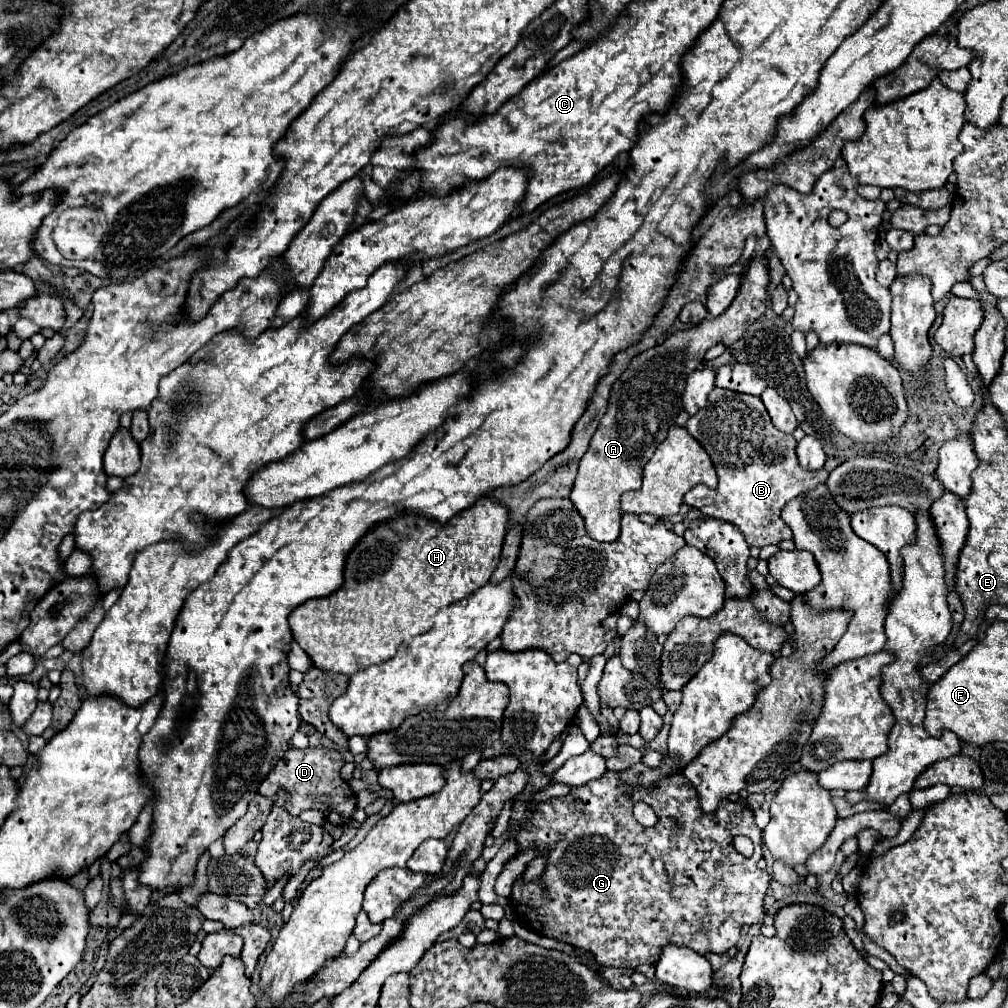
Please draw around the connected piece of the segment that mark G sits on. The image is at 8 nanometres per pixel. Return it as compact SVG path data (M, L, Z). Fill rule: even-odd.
M605 772L585 786L571 788L567 796L539 804L529 820L525 820L529 800L513 804L511 826L521 826L517 834L521 850L539 846L539 852L547 852L547 866L541 878L529 884L519 880L513 886L511 906L523 926L593 952L599 966L637 968L639 964L655 964L661 950L669 944L691 948L697 954L725 954L737 944L743 926L763 924L767 914L763 900L771 876L757 868L763 856L763 832L755 824L749 806L725 800L717 814L701 814L697 810L697 794L693 794L693 786L681 774L667 778L649 792L637 790L633 796L621 794L617 786L611 786L611 780L617 780L617 774ZM637 800L647 802L659 816L653 828L645 828L633 818L633 804ZM737 834L753 840L755 854L751 858L733 848Z

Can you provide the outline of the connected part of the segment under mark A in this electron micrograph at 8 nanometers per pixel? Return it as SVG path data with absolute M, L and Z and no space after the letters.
M763 256L749 264L749 272L741 280L741 288L731 306L717 318L705 318L699 326L671 334L663 344L641 352L619 376L611 388L609 406L591 438L591 446L579 462L579 474L571 490L571 502L585 522L587 534L597 542L615 542L619 538L621 502L619 496L627 490L639 488L643 466L649 462L657 444L667 436L669 424L683 410L683 390L687 376L703 362L705 352L723 342L735 344L741 334L767 308L767 262Z

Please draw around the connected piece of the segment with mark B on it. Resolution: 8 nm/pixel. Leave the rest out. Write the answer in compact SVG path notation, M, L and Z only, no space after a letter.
M713 388L707 406L689 418L685 428L709 452L719 474L719 486L715 490L705 486L691 488L685 494L685 504L701 510L705 516L729 520L739 526L749 546L761 548L765 544L793 540L791 528L781 520L781 510L793 498L823 484L827 472L801 470L795 456L795 438L781 434L771 424L763 402L757 396Z

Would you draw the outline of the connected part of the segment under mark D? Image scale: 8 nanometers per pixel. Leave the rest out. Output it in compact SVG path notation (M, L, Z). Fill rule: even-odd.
M309 746L303 750L289 748L285 756L277 760L275 768L267 774L267 778L261 782L259 794L275 800L277 788L285 786L291 794L291 800L287 806L293 816L299 816L307 808L315 808L315 810L321 810L325 818L331 820L333 824L345 824L353 816L357 802L349 784L339 776L339 770L343 764L345 764L345 758L339 750L329 750L323 746Z

